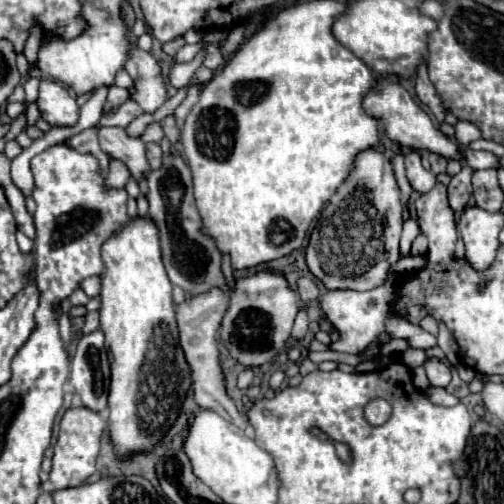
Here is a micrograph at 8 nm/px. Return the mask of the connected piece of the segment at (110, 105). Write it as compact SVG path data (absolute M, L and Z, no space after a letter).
M112 85L103 107L103 115L114 114L129 99L129 95L128 90Z

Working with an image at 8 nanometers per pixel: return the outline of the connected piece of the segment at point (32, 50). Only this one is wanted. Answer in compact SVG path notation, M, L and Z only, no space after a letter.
M34 27L34 29L32 29L32 33L30 33L30 37L28 37L28 43L26 43L26 47L24 47L24 57L28 59L30 69L34 69L34 67L36 67L36 55L38 55L38 49L40 49L38 33L40 33L40 29L38 29L38 27Z

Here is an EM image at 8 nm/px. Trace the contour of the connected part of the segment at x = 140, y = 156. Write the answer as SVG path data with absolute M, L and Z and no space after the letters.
M102 127L98 133L100 139L100 149L126 163L126 167L130 169L130 175L140 181L142 177L150 175L150 165L146 159L146 143L138 137L130 137L124 129L120 127Z

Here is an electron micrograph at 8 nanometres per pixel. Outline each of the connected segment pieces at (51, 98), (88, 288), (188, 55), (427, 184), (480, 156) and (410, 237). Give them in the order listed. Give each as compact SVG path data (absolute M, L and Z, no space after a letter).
M56 81L40 83L38 107L42 111L42 119L48 121L52 127L74 127L78 123L80 109L76 101Z
M88 277L86 281L82 281L80 287L88 297L96 297L100 293L100 277Z
M196 43L196 45L184 45L178 53L176 53L176 61L180 63L190 63L194 59L194 55L200 51L200 45L202 43Z
M410 151L404 157L404 163L406 163L406 179L408 179L408 183L412 185L414 191L428 193L436 185L436 175L422 167L418 151Z
M466 149L464 151L464 161L472 169L488 169L488 167L498 169L500 167L498 157L494 153L490 153L490 151L472 151L472 149Z
M408 219L408 221L404 223L404 233L402 233L402 239L400 239L400 257L410 255L410 245L412 245L412 241L416 239L418 233L420 233L418 223L416 223L414 219Z

